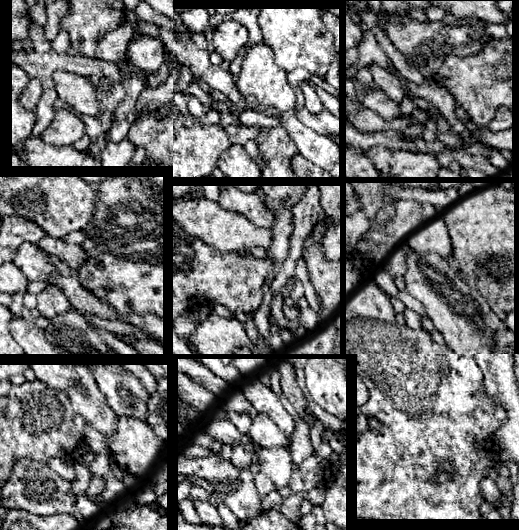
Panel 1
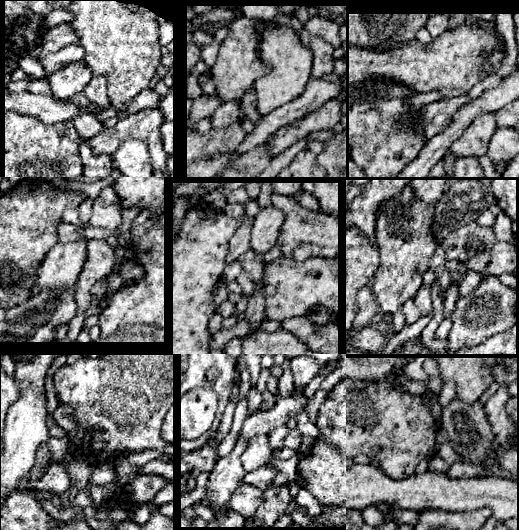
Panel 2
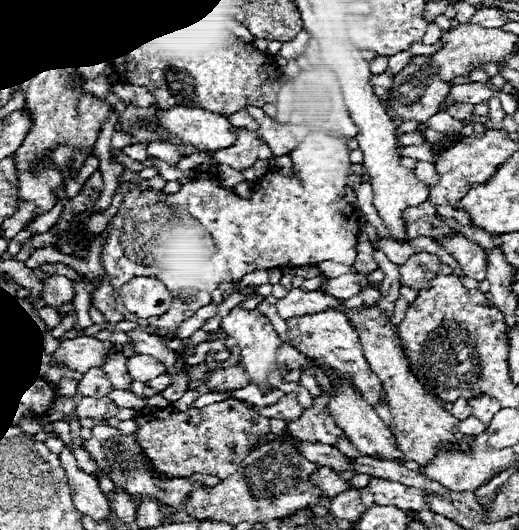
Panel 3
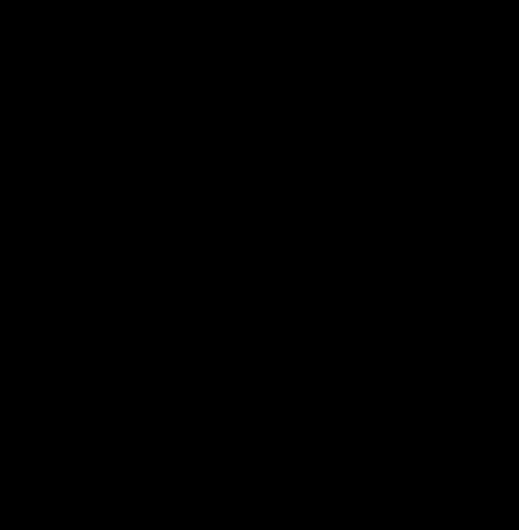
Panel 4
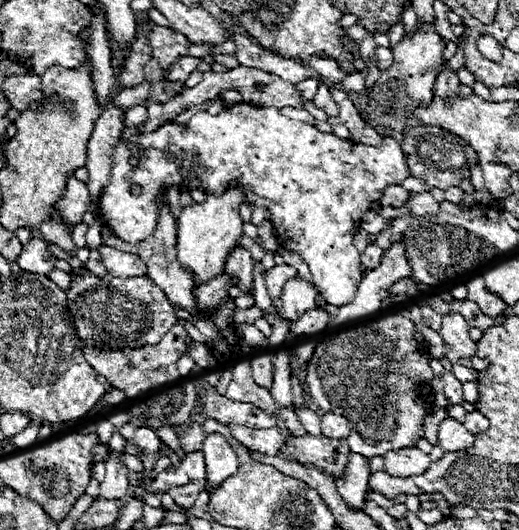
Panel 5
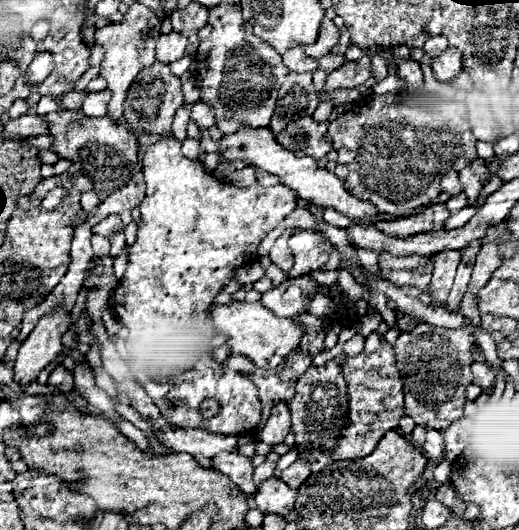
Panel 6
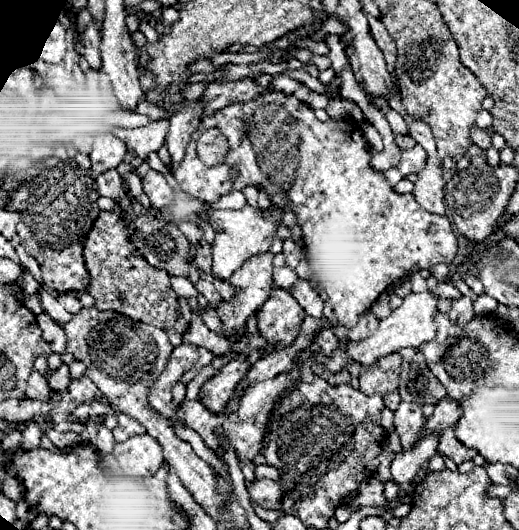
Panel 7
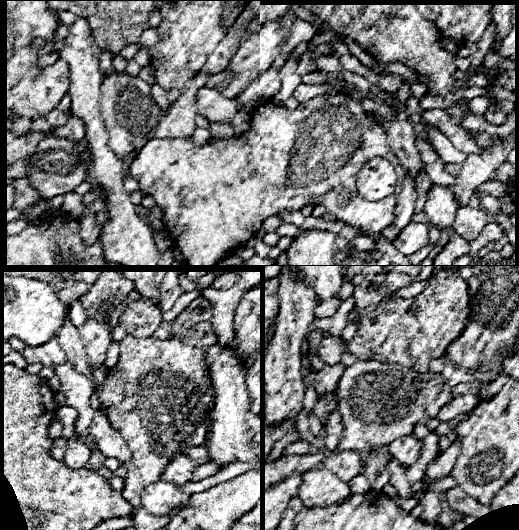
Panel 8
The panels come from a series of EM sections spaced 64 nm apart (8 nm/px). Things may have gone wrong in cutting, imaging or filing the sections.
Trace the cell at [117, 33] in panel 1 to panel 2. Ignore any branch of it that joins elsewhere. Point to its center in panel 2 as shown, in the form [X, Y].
[96, 91]

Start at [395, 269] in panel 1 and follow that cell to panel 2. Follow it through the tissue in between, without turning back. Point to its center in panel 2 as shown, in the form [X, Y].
[101, 259]

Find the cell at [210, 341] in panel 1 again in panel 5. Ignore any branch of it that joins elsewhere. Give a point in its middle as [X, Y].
[206, 234]

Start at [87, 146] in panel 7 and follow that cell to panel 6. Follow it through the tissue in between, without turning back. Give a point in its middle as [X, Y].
[272, 526]

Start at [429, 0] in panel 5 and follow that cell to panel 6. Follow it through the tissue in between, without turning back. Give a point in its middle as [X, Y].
[31, 125]

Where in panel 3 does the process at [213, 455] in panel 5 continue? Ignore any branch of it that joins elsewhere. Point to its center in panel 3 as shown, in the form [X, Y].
[386, 522]

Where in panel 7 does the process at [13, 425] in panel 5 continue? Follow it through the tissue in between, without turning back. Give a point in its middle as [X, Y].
[8, 271]

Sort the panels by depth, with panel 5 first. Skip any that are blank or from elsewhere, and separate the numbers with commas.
5, 6, 7, 8, 3, 2, 1

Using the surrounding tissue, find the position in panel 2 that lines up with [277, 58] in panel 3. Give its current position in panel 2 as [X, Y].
[27, 178]

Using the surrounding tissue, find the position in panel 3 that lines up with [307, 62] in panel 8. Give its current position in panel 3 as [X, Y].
[135, 162]

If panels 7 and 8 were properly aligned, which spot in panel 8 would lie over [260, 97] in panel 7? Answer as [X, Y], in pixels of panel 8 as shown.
[355, 113]

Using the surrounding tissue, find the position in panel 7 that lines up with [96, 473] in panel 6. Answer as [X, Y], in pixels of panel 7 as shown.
[221, 14]

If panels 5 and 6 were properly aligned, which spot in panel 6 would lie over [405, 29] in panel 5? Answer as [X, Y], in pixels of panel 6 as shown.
[32, 144]

